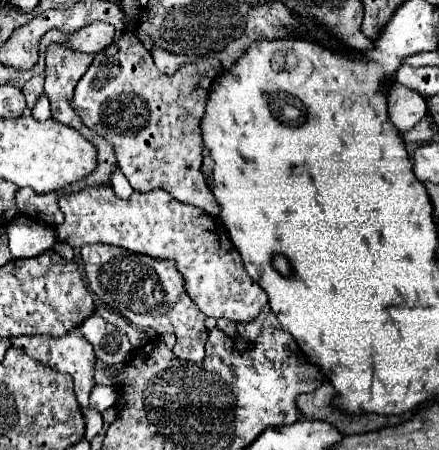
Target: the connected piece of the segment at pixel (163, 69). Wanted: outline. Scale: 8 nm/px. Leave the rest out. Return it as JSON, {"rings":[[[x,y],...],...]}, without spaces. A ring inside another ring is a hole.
{"rings":[[[154,49],[154,51],[152,51],[152,57],[154,57],[156,67],[158,67],[160,73],[164,73],[164,75],[174,75],[174,73],[186,63],[185,55],[172,55],[172,53],[166,53],[166,51],[162,51],[162,49]]]}

